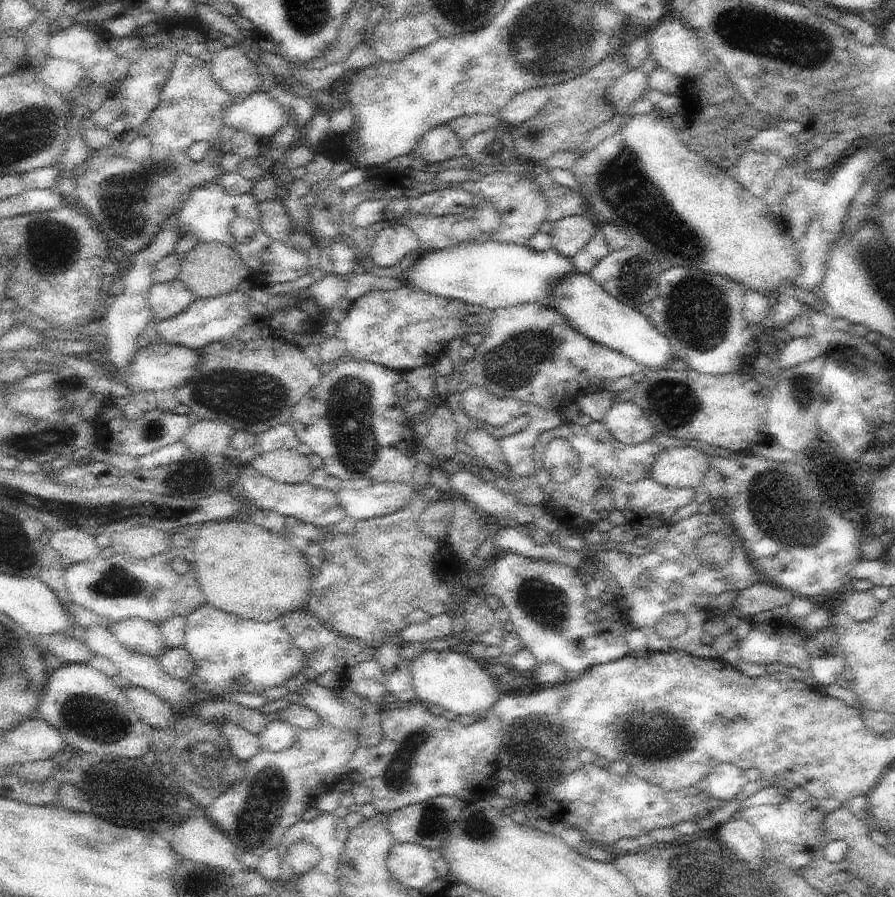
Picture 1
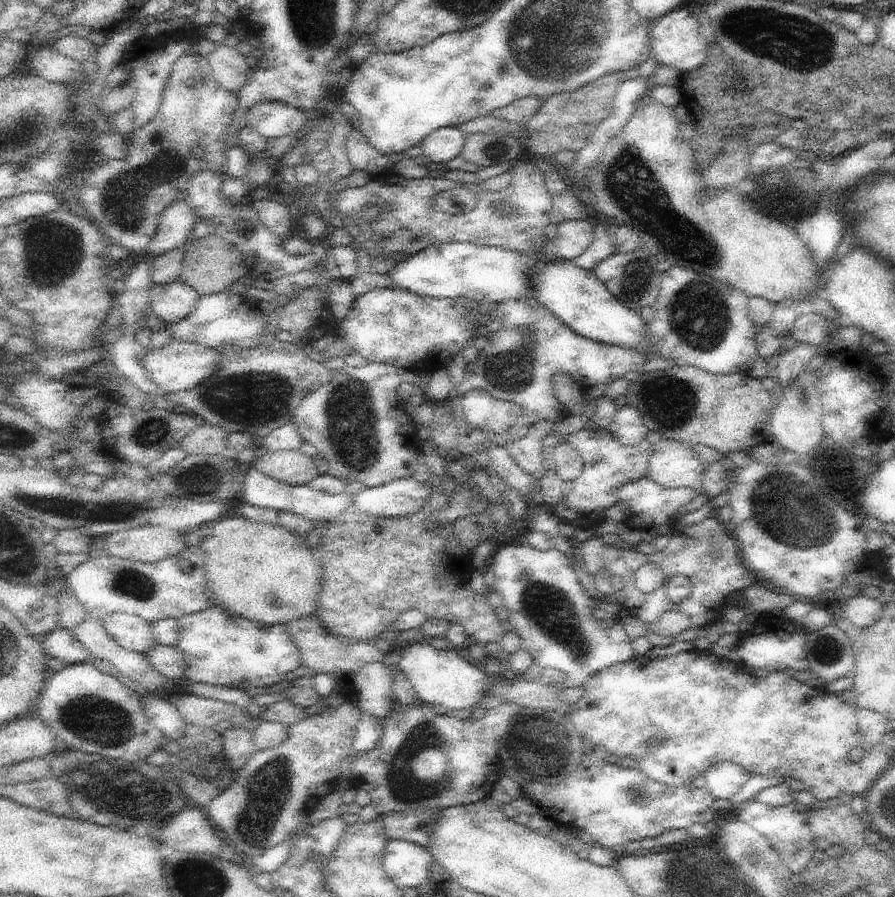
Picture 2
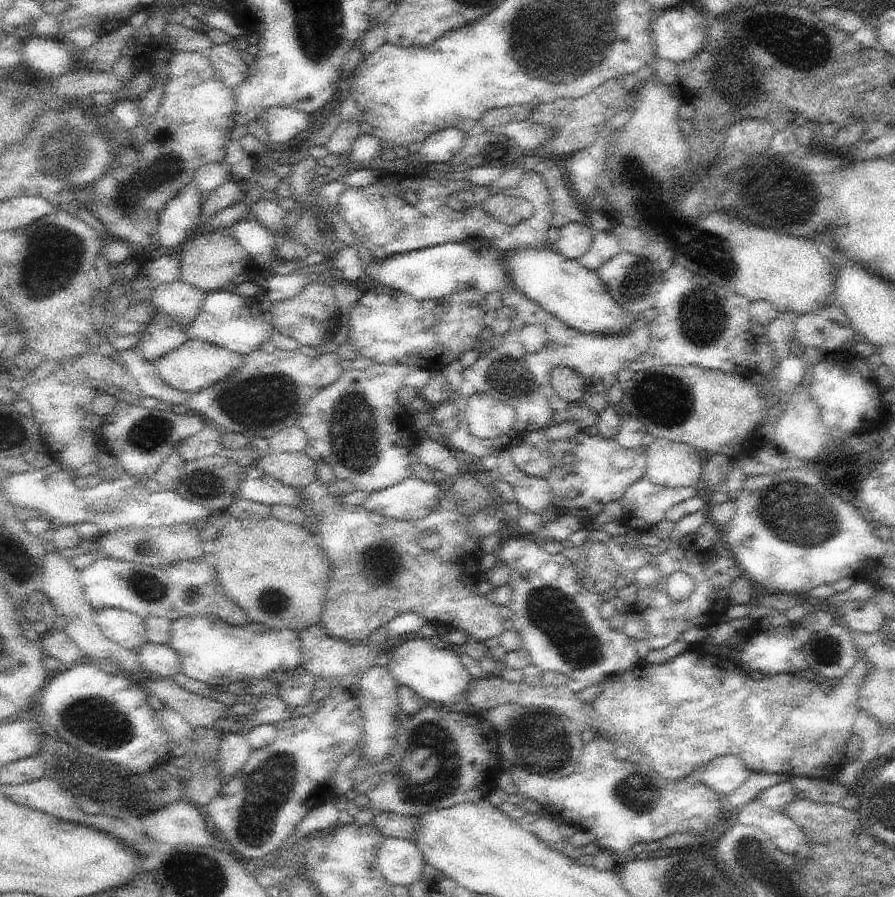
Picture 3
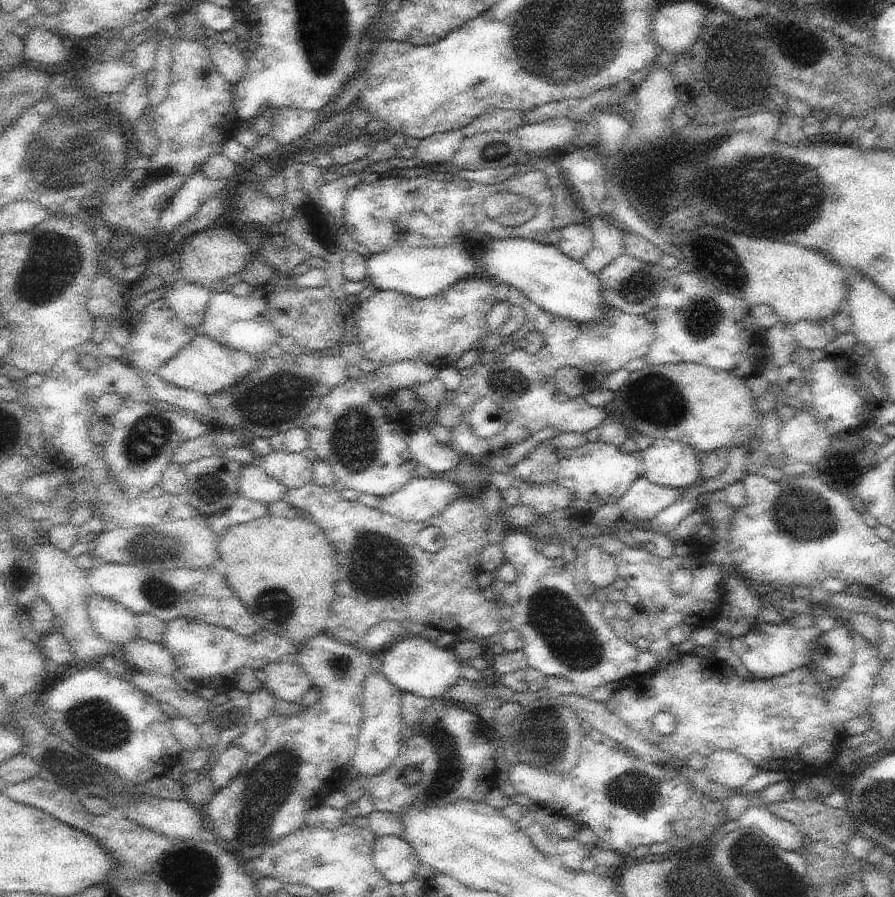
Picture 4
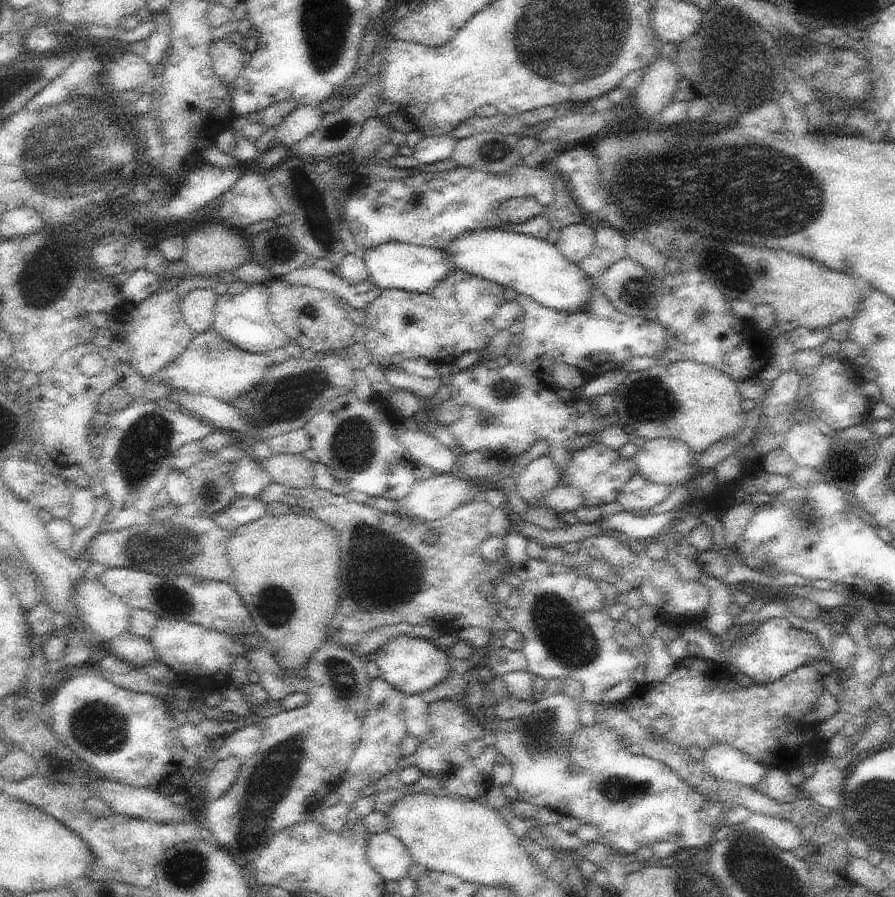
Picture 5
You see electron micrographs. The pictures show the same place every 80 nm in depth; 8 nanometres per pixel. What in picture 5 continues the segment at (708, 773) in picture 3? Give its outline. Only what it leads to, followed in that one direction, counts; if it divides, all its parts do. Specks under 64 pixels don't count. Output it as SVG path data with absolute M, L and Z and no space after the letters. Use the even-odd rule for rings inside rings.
M726 743L706 749L702 761L716 778L747 787L764 780L771 769L765 762Z

